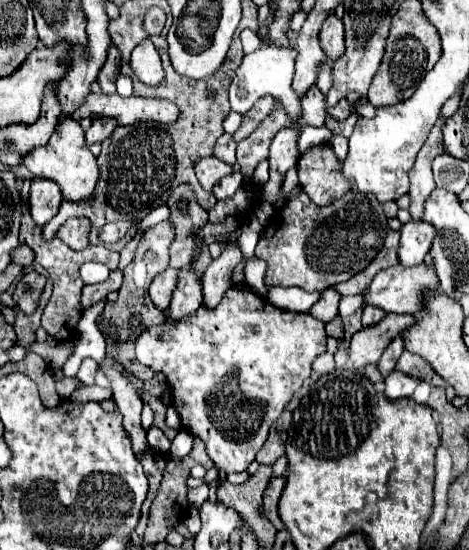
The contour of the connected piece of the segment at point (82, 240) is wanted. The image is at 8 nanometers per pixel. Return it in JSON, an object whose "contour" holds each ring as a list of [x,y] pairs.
{"contour":[[[70,218],[66,220],[60,230],[58,230],[58,238],[62,242],[66,242],[72,250],[84,250],[88,246],[88,234],[90,234],[90,220],[82,220],[82,218]]]}

